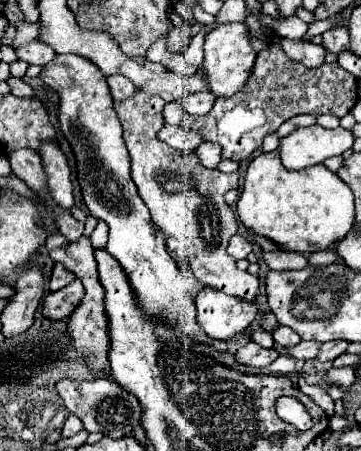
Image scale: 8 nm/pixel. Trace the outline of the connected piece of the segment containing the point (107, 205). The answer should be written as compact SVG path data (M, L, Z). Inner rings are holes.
M57 54L55 60L51 60L51 64L45 64L41 68L39 78L47 86L57 90L57 94L61 96L59 124L61 124L61 130L63 130L65 138L71 142L75 158L77 158L77 180L81 184L83 200L85 200L91 216L107 222L107 226L109 226L107 250L119 260L121 268L127 272L127 276L131 280L131 286L137 290L137 298L141 300L139 304L145 310L145 316L155 318L155 320L169 320L171 324L177 324L179 332L193 342L213 344L221 352L227 350L227 342L211 340L197 326L197 320L195 320L197 310L195 310L195 300L193 300L191 280L181 272L179 264L167 254L165 236L161 234L161 230L155 228L155 224L151 222L147 206L143 204L143 200L137 194L135 182L131 180L131 156L127 156L127 146L125 146L125 140L123 140L123 128L119 124L119 118L115 116L111 90L107 88L107 78L103 76L103 72L99 68L95 68L95 64L91 60L81 58L77 54Z

